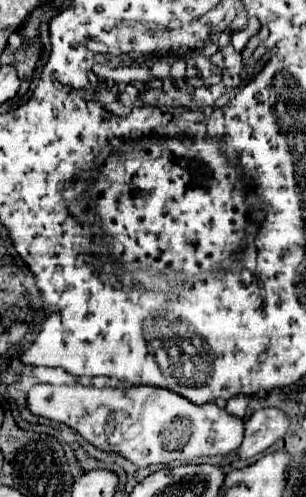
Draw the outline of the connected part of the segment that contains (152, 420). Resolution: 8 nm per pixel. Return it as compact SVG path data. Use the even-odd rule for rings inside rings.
M38 384L28 392L26 406L34 416L74 428L98 450L116 452L138 468L170 462L188 464L200 456L224 456L236 450L244 436L244 422L216 404L196 406L170 390L150 386L120 390Z

